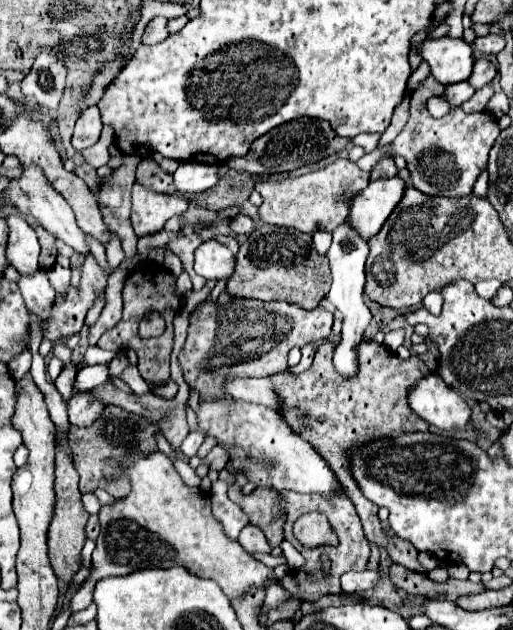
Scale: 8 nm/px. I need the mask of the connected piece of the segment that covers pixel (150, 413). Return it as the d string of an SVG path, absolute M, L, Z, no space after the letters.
M189 322L177 324L174 327L174 344L170 355L170 378L178 385L178 394L176 398L172 400L162 400L162 398L156 398L152 392L144 394L144 396L138 396L138 394L126 394L122 390L118 390L112 382L106 382L98 388L94 388L94 392L100 396L100 400L106 400L108 404L116 404L132 414L140 414L140 416L146 416L148 420L154 420L154 424L162 430L162 434L166 436L166 440L178 448L180 440L184 440L184 436L188 436L188 424L186 424L186 408L188 408L188 384L184 382L183 373L179 365L178 355L184 346L184 342L187 335Z

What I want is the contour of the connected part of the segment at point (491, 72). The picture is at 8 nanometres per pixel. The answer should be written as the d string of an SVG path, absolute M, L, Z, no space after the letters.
M478 58L474 62L474 72L472 76L468 78L468 82L474 86L474 88L482 88L484 84L492 82L492 78L496 76L496 66L488 60L488 58Z

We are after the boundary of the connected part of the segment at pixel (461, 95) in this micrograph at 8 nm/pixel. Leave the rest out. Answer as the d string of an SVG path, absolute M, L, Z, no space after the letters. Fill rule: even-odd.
M456 82L456 84L448 84L444 96L450 100L450 104L460 106L462 102L470 100L474 94L474 88L468 82Z

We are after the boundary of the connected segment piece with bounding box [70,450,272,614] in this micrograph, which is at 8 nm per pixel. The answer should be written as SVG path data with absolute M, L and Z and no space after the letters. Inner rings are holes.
M156 450L140 456L140 460L126 468L108 460L104 462L104 478L108 482L126 478L132 490L126 498L114 500L114 504L102 506L98 512L102 532L92 552L92 572L70 600L72 614L84 610L92 602L92 590L100 578L126 576L144 568L182 566L198 578L218 582L228 598L240 596L250 586L266 586L272 570L254 560L236 540L224 536L220 524L212 520L208 494L198 488L188 488L164 452Z

